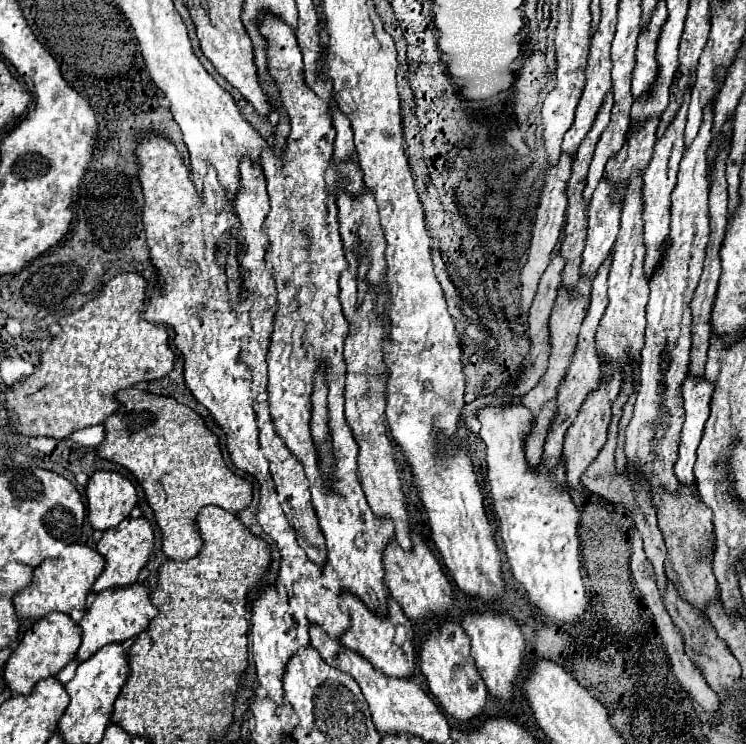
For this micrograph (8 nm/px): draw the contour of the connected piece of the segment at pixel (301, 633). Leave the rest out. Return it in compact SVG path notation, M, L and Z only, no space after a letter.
M267 586L259 590L257 598L251 602L251 648L257 668L257 678L261 688L277 704L283 702L283 670L287 660L303 646L309 646L309 632L305 624L299 624L289 608L285 590L277 586Z

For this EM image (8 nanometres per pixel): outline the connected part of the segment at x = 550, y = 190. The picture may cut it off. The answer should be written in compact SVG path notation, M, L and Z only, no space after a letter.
M561 154L559 162L557 162L557 172L555 172L553 180L549 184L545 184L545 190L541 192L541 198L539 198L539 210L537 210L537 222L535 222L535 228L533 228L533 240L531 240L531 248L527 252L525 268L521 272L521 284L523 284L521 308L523 308L523 312L529 310L529 306L533 302L533 294L537 292L539 278L545 272L545 268L549 266L551 252L553 252L553 248L559 240L559 232L561 232L561 226L563 226L563 220L565 220L565 206L567 206L565 190L567 190L567 184L569 184L571 164L573 164L573 156L571 154Z

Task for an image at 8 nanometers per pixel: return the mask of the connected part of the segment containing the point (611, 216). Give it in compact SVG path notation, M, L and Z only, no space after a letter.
M605 174L593 192L593 202L589 204L589 230L587 230L587 246L583 252L581 276L595 278L601 262L607 258L619 230L621 216L621 198L623 194L613 194L609 190L609 182L605 182Z

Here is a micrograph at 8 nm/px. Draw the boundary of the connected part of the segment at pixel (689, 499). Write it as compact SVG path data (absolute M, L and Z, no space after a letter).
M679 484L677 492L661 490L661 506L657 512L657 522L667 546L667 558L665 558L667 578L677 586L681 598L693 604L699 612L705 612L705 606L719 598L717 582L711 572L713 522L711 522L709 506L701 502L695 490L689 490L689 486Z

